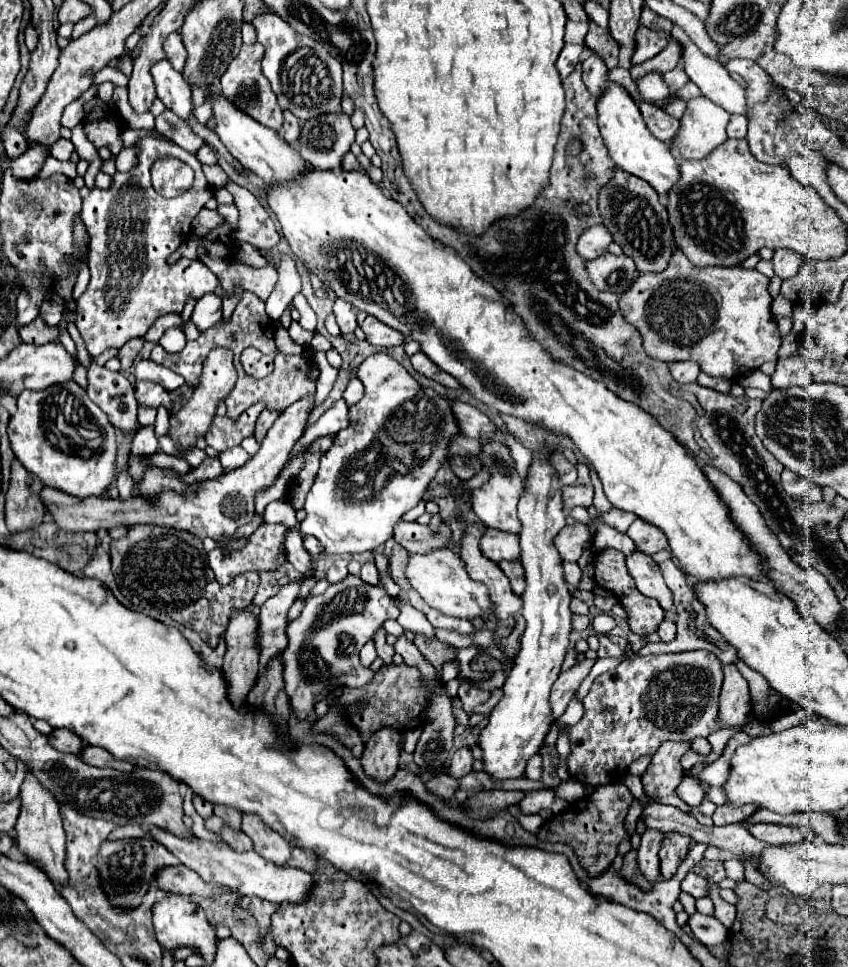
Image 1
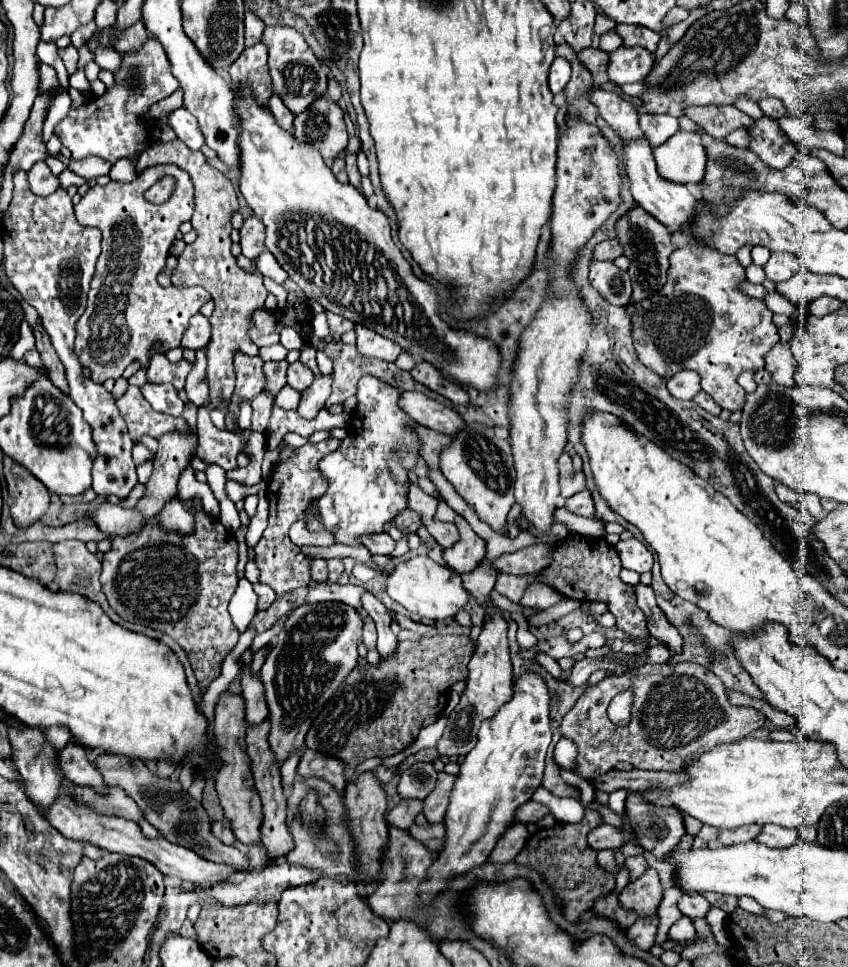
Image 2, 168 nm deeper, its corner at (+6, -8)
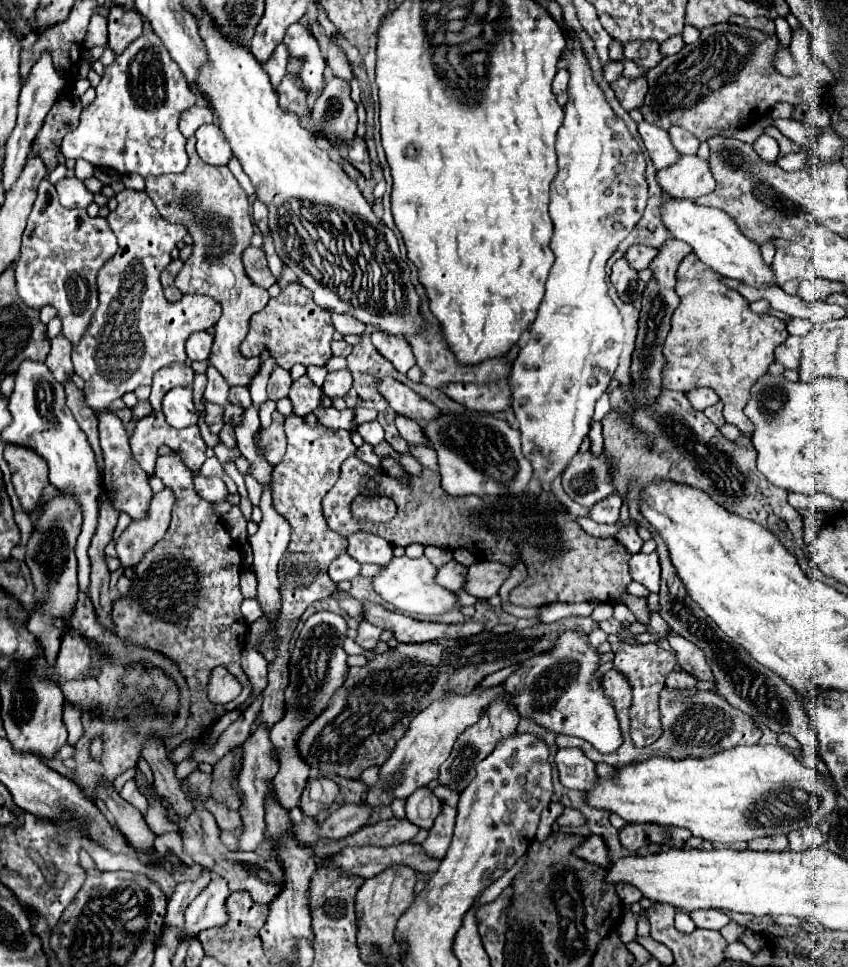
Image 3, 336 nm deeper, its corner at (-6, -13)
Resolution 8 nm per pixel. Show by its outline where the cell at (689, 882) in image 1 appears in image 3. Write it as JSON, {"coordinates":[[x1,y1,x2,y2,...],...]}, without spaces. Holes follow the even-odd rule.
{"coordinates":[[696,910,690,912,690,918,694,920,696,928,712,928,712,930,720,930,730,922,730,918,720,910]]}

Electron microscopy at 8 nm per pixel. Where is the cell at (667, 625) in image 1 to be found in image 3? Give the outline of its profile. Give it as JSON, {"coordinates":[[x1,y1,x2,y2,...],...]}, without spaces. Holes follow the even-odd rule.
{"coordinates":[[672,670,666,676,666,684,668,684,668,688,694,688,694,686,698,686,698,680,694,676,686,674,684,670]]}

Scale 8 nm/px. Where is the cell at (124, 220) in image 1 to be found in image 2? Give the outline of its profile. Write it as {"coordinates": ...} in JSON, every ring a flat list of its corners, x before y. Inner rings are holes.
{"coordinates":[[150,167,132,183,108,183,104,187,94,185,92,189,88,189,88,193,80,199,80,203,74,209,76,209,76,219,80,225,92,225,102,231,102,253,98,257,96,271,92,277,88,307,76,325,74,351,80,359,80,365,90,369,92,373,90,379,94,383,104,383,106,379,120,379,124,369,134,361,140,363,140,369,146,369,156,343,160,343,158,353,166,353,168,349,178,347,190,317,196,315,204,303,210,301,208,291,202,287,186,287,186,289,166,287,164,289,156,283,156,275,162,271,162,265,168,257,168,249,174,243,174,237,180,225,184,221,190,221,194,213,194,187,188,175,184,175,184,171,180,171,178,167],[166,175,176,179,176,191,172,193,170,201,162,205,148,203,144,199,144,191,150,189,156,181,160,181]]}

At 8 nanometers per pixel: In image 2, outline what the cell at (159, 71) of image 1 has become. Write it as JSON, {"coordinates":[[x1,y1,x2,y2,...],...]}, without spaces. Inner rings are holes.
{"coordinates":[[176,109,170,115,170,127,176,131,176,135,190,147,190,149,200,149,204,145,204,135,198,127,196,117,186,111,186,109]]}

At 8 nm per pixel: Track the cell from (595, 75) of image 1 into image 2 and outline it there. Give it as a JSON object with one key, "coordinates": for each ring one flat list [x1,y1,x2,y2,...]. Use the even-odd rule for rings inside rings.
{"coordinates":[[594,89,590,97,598,105,600,115,612,125,612,129,624,141,644,137,644,131,638,125,638,111,632,107,632,103,624,101,614,91,602,91,602,89]]}

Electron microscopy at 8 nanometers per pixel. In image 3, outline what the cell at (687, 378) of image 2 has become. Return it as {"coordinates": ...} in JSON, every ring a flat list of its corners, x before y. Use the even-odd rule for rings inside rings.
{"coordinates":[[694,388,692,392,686,394,686,398,690,400,690,404,696,408,696,410,704,410,712,404,716,404,720,398,716,396,716,392,712,392,710,388]]}

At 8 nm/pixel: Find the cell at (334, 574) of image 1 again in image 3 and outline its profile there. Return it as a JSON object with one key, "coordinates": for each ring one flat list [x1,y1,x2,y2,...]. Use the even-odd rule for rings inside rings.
{"coordinates":[[342,554,340,558,336,558,330,564,330,570,328,570,330,578,336,584,342,582,342,580,352,580,354,576,358,576,358,572,360,572,360,562,352,560,352,556,348,556,348,554]]}

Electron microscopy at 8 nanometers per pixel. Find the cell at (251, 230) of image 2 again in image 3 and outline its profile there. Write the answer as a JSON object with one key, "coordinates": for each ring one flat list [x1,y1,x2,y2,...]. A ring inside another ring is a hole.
{"coordinates":[[258,200,252,206,252,218,254,218,256,226,260,228,262,236,268,236,270,234,270,228,268,228,268,208,262,202,258,202]]}

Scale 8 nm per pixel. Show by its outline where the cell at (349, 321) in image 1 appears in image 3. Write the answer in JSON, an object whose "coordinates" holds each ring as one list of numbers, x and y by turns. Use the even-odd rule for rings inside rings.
{"coordinates":[[332,314,332,324,340,334,362,334,366,330,366,324,346,314]]}

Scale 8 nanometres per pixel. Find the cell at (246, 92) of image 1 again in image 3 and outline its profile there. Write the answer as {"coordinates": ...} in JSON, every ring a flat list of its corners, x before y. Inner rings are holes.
{"coordinates":[[280,44,272,56,268,58,268,62,262,62,262,68,268,72,270,76,270,84,276,90,280,86,280,80,286,76,286,64,288,64,288,50,284,44]]}

